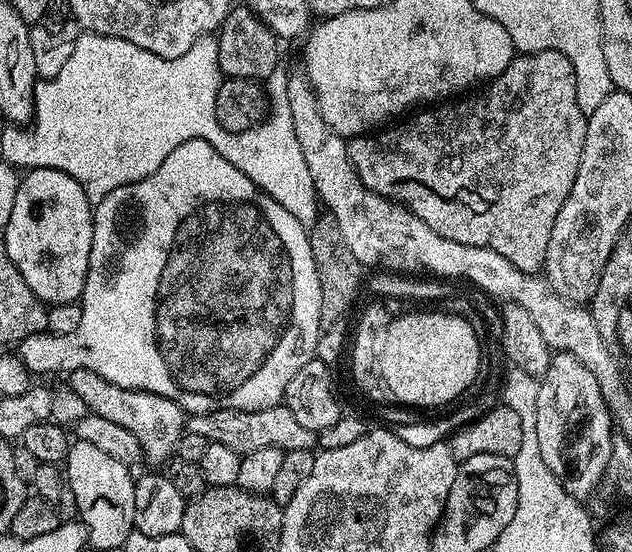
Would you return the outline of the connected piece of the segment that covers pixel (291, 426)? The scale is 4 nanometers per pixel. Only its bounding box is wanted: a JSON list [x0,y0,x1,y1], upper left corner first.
[187,405,315,456]

